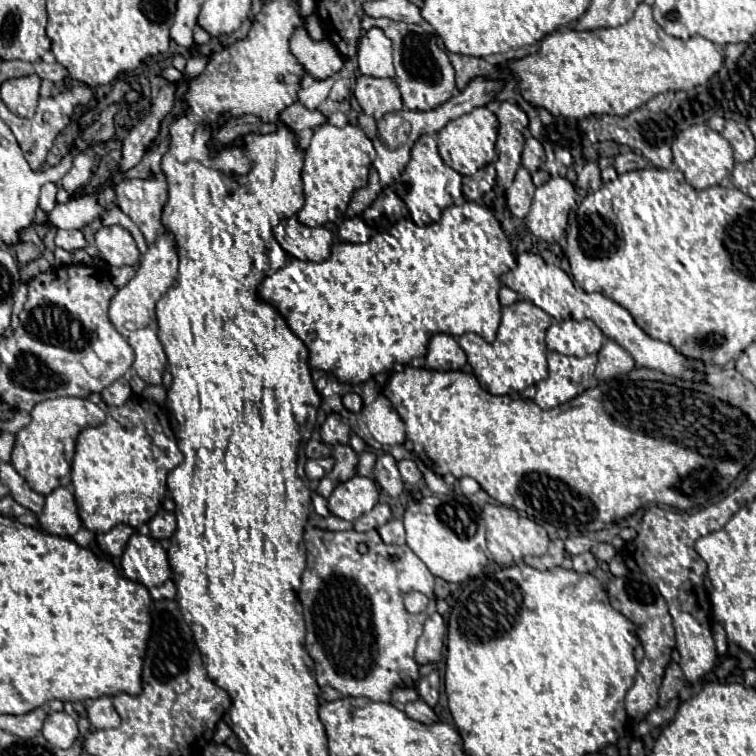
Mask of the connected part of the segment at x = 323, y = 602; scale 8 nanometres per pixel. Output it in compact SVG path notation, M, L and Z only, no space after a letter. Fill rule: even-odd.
M312 527L304 533L304 543L306 543L306 551L308 551L308 561L306 561L306 569L302 573L302 587L298 591L300 595L300 601L302 601L302 607L304 607L304 619L306 619L306 649L310 653L310 657L314 659L316 663L316 681L318 683L324 683L324 685L330 685L334 687L336 691L340 691L342 695L350 695L350 697L368 697L372 701L390 702L392 689L396 685L414 685L418 681L418 663L414 661L414 647L416 647L416 641L418 637L422 635L422 623L428 615L432 615L432 611L436 611L436 597L432 593L434 589L434 575L428 571L428 567L414 555L414 551L408 547L408 545L386 545L378 531L372 529L372 531L366 531L366 533L358 533L358 531L328 531L328 529L318 529L318 527ZM364 543L368 545L368 553L360 553L358 551L358 545ZM408 591L420 591L424 593L428 599L430 599L430 605L424 613L418 613L418 615L412 615L406 611L402 599Z

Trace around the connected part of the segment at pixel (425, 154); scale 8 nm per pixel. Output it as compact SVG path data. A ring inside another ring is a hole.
M422 135L416 145L412 147L412 157L410 163L402 173L406 178L402 187L402 199L405 202L412 221L418 226L424 226L432 222L437 222L441 218L444 207L454 205L454 199L462 195L462 175L456 173L452 167L448 167L436 147L436 137ZM426 219L426 223L424 223ZM420 221L420 223L418 223Z

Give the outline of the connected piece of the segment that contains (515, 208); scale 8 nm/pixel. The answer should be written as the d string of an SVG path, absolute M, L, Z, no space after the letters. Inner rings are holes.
M520 167L516 177L514 177L514 181L512 181L512 185L510 185L510 189L508 189L508 195L506 195L508 207L510 207L514 217L518 217L518 219L526 217L526 213L530 211L534 189L536 187L532 183L530 173L524 167Z

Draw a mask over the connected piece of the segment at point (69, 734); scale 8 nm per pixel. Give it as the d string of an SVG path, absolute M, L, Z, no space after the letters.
M60 711L60 713L48 715L48 719L44 721L42 733L54 747L68 749L68 747L72 747L72 743L78 737L78 725L76 725L74 717Z

